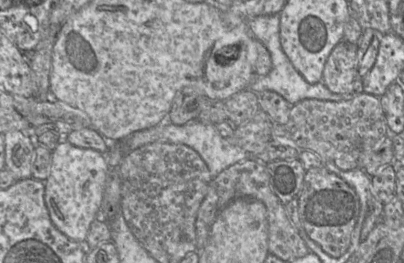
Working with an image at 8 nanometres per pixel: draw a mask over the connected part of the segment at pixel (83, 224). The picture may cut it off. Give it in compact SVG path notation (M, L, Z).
M68 141L52 150L50 174L45 183L45 204L55 227L69 239L85 243L90 226L99 218L109 170L104 154L89 148L79 148Z

